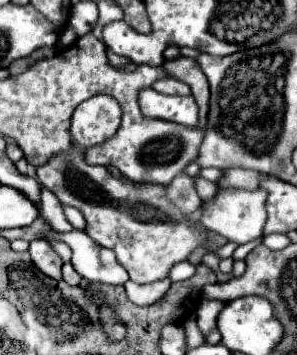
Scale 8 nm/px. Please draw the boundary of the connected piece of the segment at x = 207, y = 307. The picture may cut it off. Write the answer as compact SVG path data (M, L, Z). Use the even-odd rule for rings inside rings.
M200 300L198 304L198 310L196 310L196 322L198 322L198 328L200 332L204 334L204 338L216 328L216 316L222 308L222 302L216 302L216 300Z

